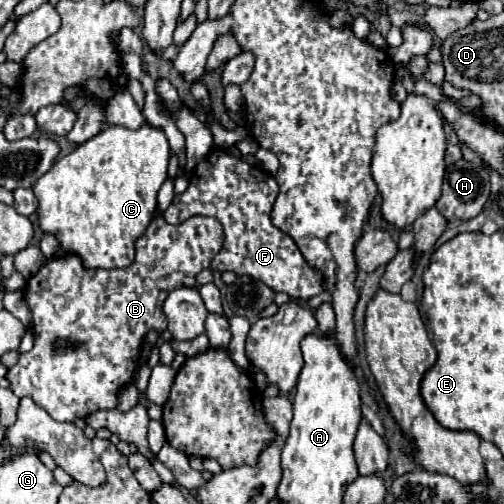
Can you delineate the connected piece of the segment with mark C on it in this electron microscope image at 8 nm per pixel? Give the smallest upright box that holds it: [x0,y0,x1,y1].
[34,125,170,267]

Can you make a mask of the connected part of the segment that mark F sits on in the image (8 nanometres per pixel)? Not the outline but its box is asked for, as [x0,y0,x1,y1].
[164,147,324,299]

